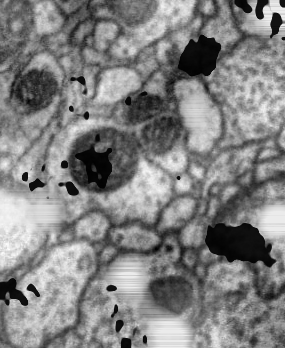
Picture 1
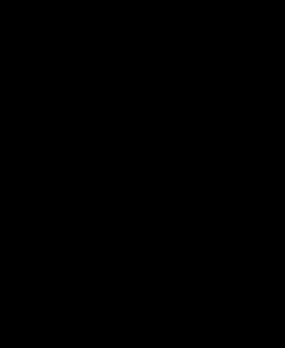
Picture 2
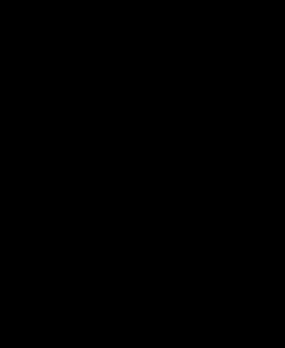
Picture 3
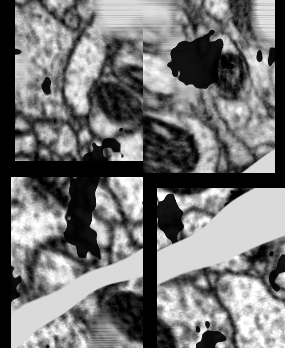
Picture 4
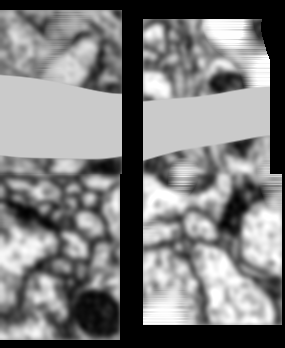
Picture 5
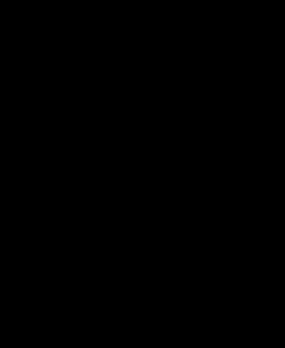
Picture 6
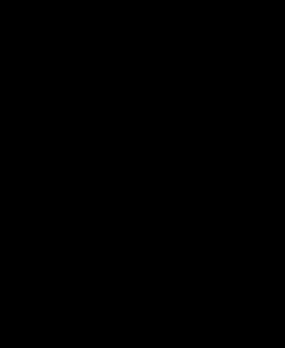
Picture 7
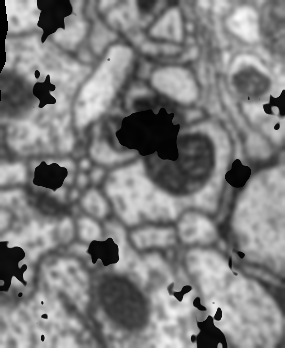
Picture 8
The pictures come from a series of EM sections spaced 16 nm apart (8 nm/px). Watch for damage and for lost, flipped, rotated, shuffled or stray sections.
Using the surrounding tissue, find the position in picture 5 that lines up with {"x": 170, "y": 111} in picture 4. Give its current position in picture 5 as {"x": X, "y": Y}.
{"x": 181, "y": 162}

